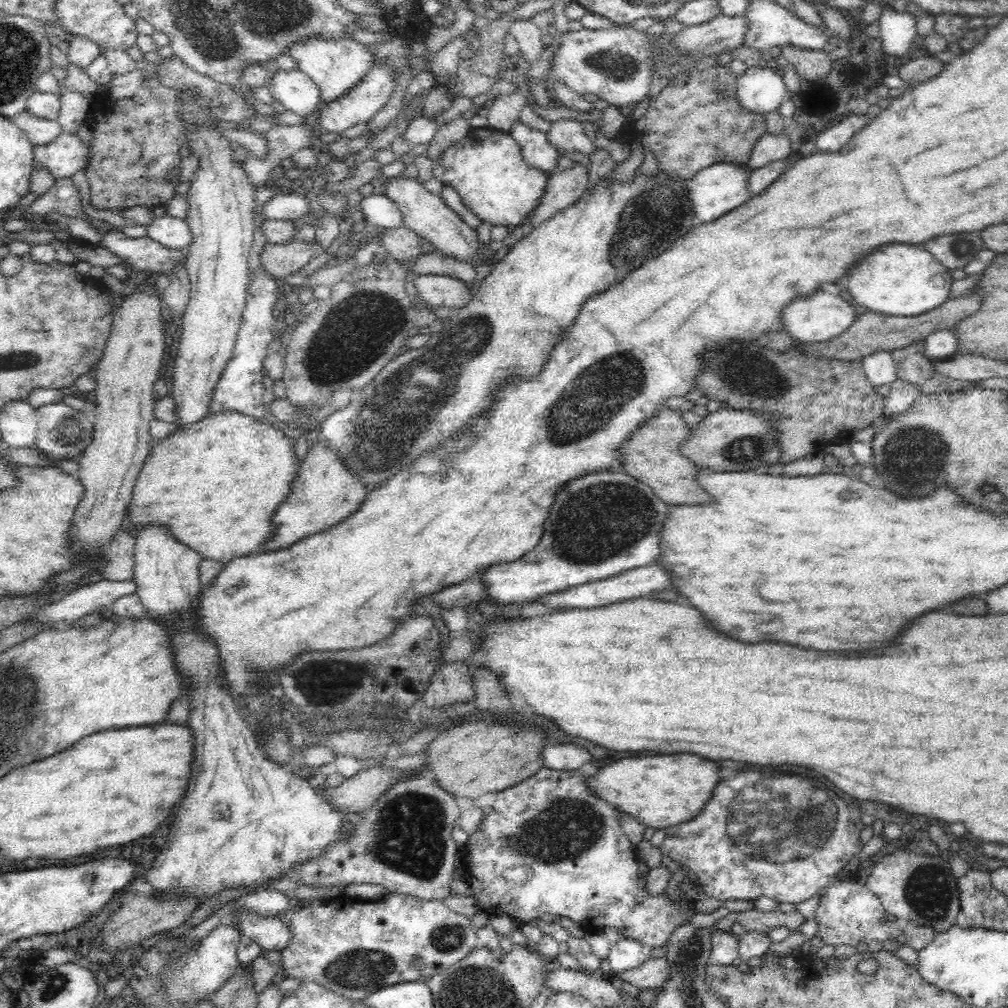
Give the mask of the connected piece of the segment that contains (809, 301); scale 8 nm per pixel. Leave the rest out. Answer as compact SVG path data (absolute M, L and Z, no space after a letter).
M818 289L818 292L792 300L782 312L782 327L792 338L794 343L821 343L831 341L840 336L857 316L855 306L834 296L830 292Z

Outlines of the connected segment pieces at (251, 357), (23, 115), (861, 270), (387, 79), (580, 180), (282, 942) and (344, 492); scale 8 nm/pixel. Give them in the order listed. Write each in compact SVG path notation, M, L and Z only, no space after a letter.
M260 268L251 278L247 288L247 301L243 308L233 354L216 382L216 388L212 390L213 396L208 408L210 415L238 412L260 422L269 413L272 402L277 399L273 391L274 380L268 376L264 368L268 347L275 338L274 332L277 331L276 321L272 319L274 296L276 296L276 279Z
M26 110L14 115L11 121L27 134L33 146L51 143L63 131L57 120L41 119Z
M888 242L862 258L846 274L846 290L856 306L895 317L912 317L940 306L948 298L953 279L951 270L942 266L921 245Z
M373 66L371 67L362 78L358 84L354 84L348 94L332 100L332 102L326 102L324 106L320 107L320 114L318 117L317 132L335 132L340 134L348 128L356 126L356 124L361 124L368 122L385 102L388 102L390 94L394 92L394 84L396 84L396 79L394 79L394 73L392 68L389 66Z
M577 163L571 169L552 173L547 177L544 194L538 205L528 212L528 216L519 225L530 225L536 228L539 224L551 219L561 210L574 206L582 200L581 196L588 191L587 167Z
M248 907L236 909L234 922L237 922L242 935L260 946L263 952L283 951L291 940L291 930L285 917L266 916L250 911Z
M321 439L318 444L308 449L304 462L298 466L290 496L280 504L278 512L270 518L276 524L276 538L268 538L258 552L266 554L266 548L268 552L282 550L300 542L306 536L322 534L326 530L332 530L334 526L340 526L343 520L359 509L367 493L358 477L344 467L337 454L329 451Z

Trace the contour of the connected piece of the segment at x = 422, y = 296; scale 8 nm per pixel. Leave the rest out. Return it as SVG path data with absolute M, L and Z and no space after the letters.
M420 273L414 281L414 286L416 286L416 290L418 290L419 303L426 304L430 309L448 306L448 308L454 312L466 306L474 296L474 293L472 293L473 286L448 275L424 275Z

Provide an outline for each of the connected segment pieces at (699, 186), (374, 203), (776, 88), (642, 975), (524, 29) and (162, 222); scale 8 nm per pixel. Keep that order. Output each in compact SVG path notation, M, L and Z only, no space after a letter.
M720 163L709 166L700 170L691 178L685 179L686 193L688 193L689 202L692 202L692 215L701 223L714 222L716 218L728 214L730 210L742 206L744 202L748 202L748 198L752 198L748 192L748 172L751 170L746 165L734 165L734 163Z
M371 190L360 205L363 216L372 226L395 229L404 225L401 210L379 190Z
M775 64L748 66L744 74L737 78L735 87L738 105L750 114L776 112L789 96L783 76L778 75Z
M651 957L644 964L616 976L630 982L636 988L657 988L666 982L669 977L669 964L666 958Z
M514 18L510 22L509 32L515 36L519 44L519 56L529 63L534 64L540 59L544 48L542 48L542 40L540 29L531 21L531 19L523 20L522 18Z
M166 214L152 219L145 230L148 238L172 250L186 250L191 241L186 220Z

